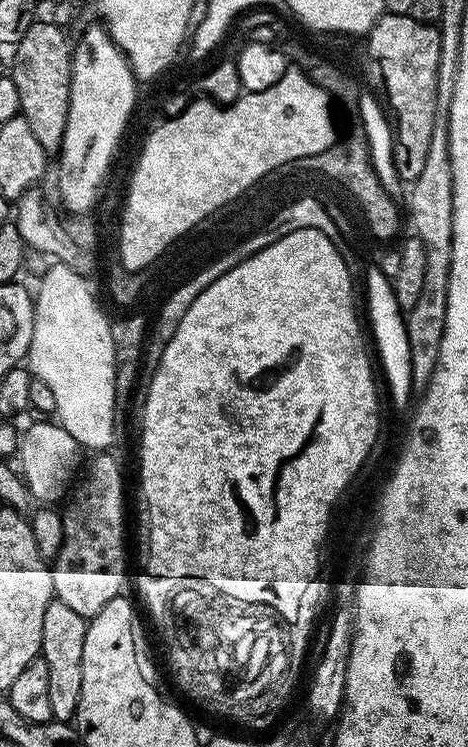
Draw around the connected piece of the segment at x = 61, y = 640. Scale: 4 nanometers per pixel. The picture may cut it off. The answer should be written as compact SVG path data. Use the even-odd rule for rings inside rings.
M53 599L46 606L46 614L42 614L42 646L40 656L46 662L46 670L50 670L50 710L53 721L75 721L78 710L78 698L82 694L82 645L86 643L88 620L75 610L70 610L66 602Z

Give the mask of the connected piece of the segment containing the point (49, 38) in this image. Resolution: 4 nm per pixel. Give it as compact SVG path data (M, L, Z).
M40 18L26 30L22 42L15 45L10 75L18 86L20 115L30 122L30 130L49 154L60 151L60 143L66 134L66 118L70 106L70 82L72 81L72 49L67 31L54 25L51 19Z

